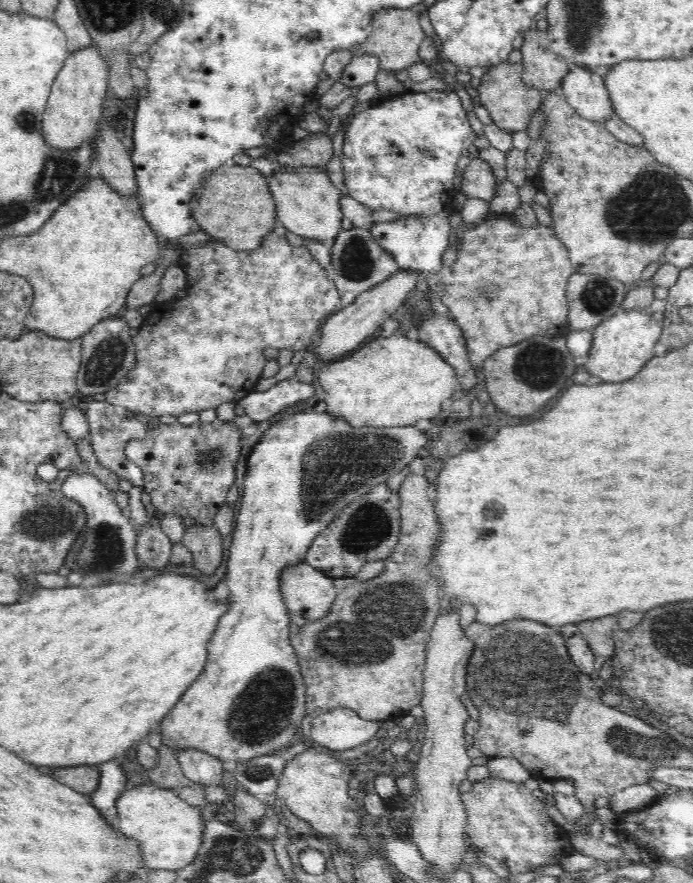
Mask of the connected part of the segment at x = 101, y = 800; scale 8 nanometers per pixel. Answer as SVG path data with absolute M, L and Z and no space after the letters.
M116 758L114 762L104 762L100 768L101 780L98 788L89 795L94 808L98 808L104 820L114 827L118 823L115 800L125 791L126 784L126 773L122 770L121 761L122 758Z

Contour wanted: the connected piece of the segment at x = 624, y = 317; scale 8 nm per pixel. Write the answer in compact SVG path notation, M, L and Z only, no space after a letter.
M620 309L608 320L593 328L593 343L586 370L600 376L604 382L621 383L641 371L641 368L655 356L654 345L659 341L663 325L655 320L650 310L624 311Z

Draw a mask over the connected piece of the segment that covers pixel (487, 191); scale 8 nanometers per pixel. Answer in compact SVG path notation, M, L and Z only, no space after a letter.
M475 158L471 160L462 173L461 192L470 198L490 201L496 196L497 179L486 161Z

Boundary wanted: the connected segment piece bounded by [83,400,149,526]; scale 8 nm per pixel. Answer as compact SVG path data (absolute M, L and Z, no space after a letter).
M94 400L88 402L83 405L83 410L90 424L88 439L94 449L95 456L103 466L114 471L122 479L129 480L132 483L132 488L127 492L130 497L127 514L136 525L145 525L149 522L149 514L146 512L145 505L140 501L140 496L145 491L142 471L126 457L125 448L130 440L146 438L147 427L142 422L138 422L136 413L120 406L108 404L105 401L97 402Z

